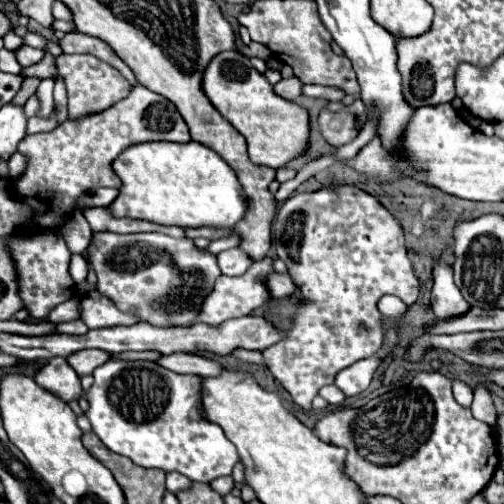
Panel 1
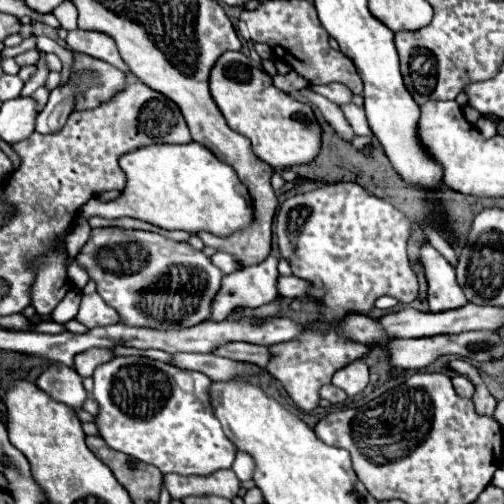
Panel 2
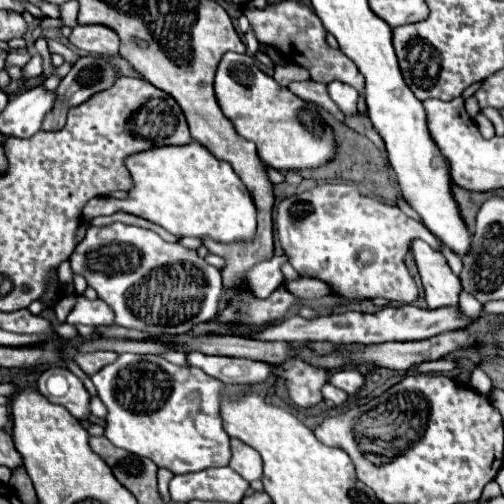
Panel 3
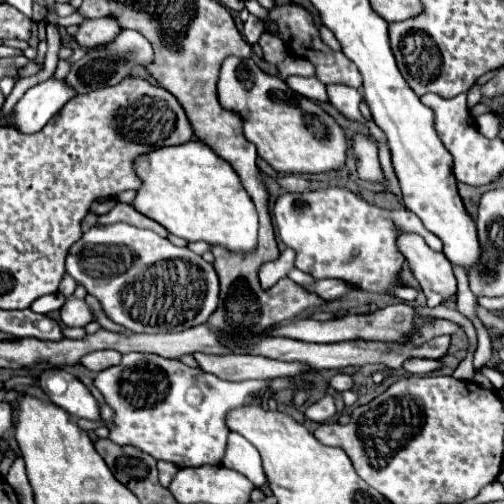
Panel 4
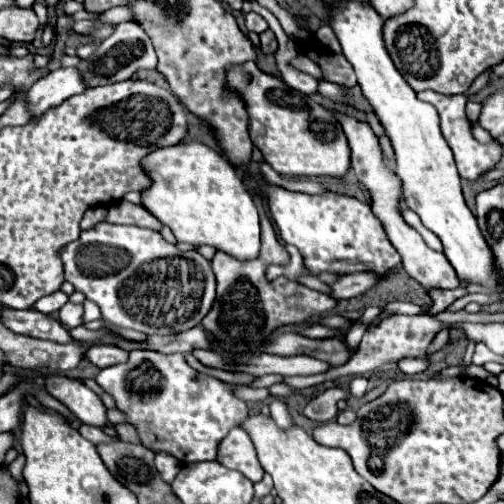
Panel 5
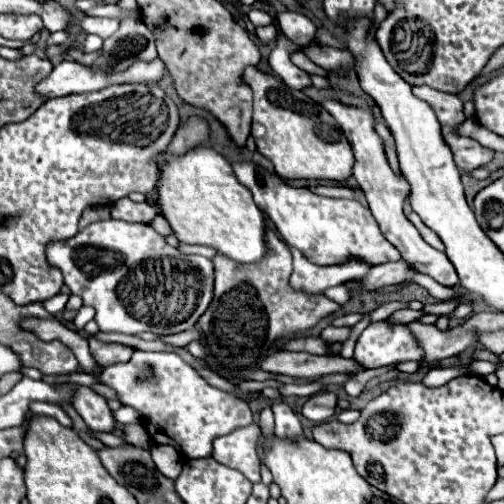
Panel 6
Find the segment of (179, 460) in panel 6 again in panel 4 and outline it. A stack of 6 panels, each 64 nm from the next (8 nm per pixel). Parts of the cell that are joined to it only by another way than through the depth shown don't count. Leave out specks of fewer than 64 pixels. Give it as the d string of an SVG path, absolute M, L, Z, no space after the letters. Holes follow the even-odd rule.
M158 462L158 472L160 472L160 484L162 486L168 486L170 482L172 482L172 478L176 476L176 472L178 472L178 468L176 468L176 464L168 464L168 462Z

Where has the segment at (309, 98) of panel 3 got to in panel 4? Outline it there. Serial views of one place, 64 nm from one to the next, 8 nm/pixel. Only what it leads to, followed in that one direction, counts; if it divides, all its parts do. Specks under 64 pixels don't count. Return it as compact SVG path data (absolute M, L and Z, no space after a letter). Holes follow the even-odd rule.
M288 76L286 82L294 92L312 98L312 100L328 100L326 98L326 86L318 78L306 78L306 76Z

